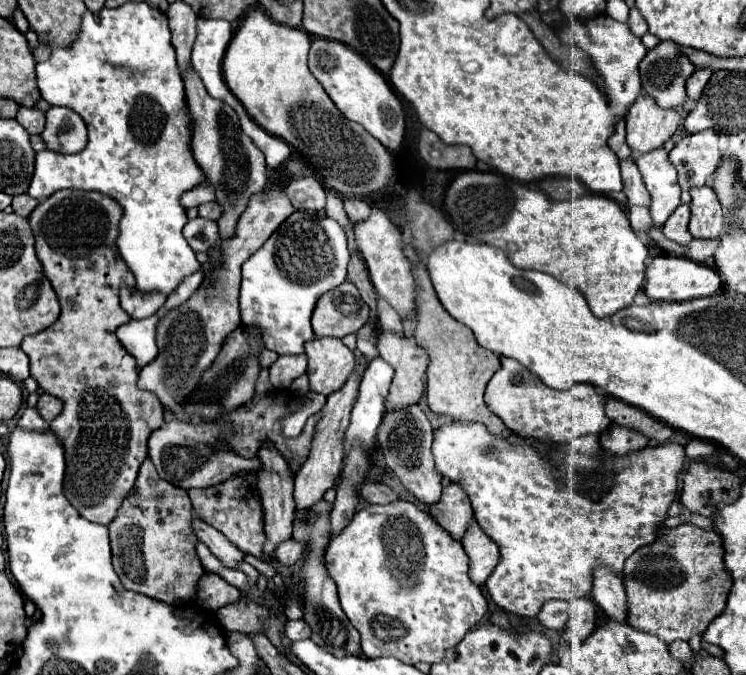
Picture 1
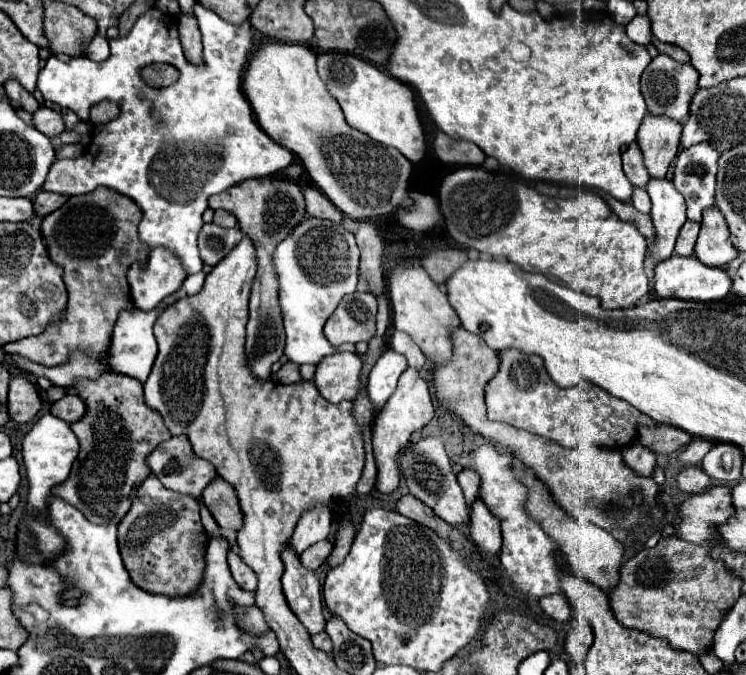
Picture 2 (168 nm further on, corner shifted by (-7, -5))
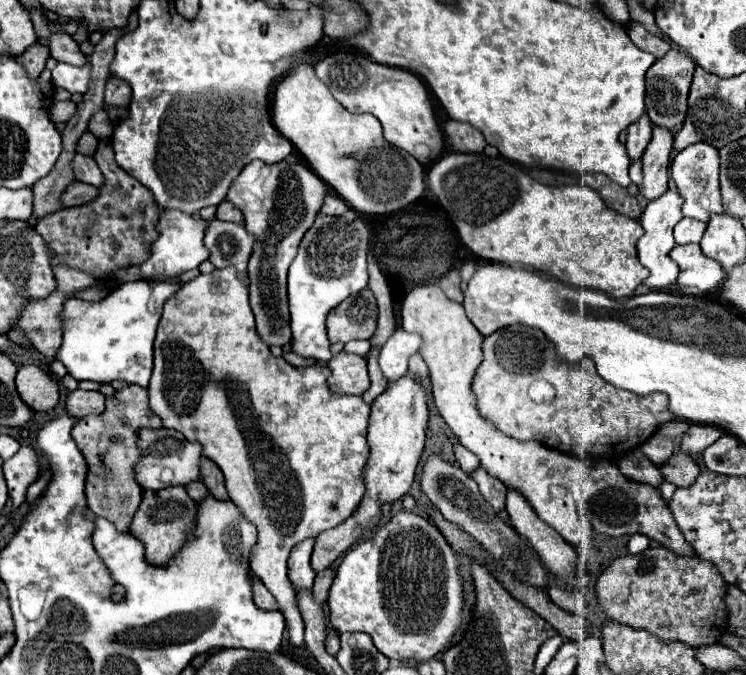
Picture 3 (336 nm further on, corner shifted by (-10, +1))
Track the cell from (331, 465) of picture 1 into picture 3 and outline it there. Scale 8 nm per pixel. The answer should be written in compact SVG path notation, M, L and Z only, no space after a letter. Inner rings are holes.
M307 538L303 542L299 542L289 556L289 580L291 584L297 588L311 588L313 586L313 578L315 578L315 570L311 568L311 552L313 552L313 544L315 538Z

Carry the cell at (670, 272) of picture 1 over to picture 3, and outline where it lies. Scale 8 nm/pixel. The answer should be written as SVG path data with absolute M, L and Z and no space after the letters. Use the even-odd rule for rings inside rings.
M699 244L675 246L671 250L671 260L679 266L677 286L681 290L683 288L697 288L699 292L711 292L725 278L723 268L715 260L707 258L701 252Z

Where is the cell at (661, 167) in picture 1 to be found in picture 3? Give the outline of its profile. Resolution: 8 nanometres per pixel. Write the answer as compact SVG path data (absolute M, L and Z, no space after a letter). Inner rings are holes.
M669 188L663 196L659 196L659 198L647 202L647 206L645 206L645 210L643 210L641 226L643 226L645 234L643 234L641 240L637 242L637 252L639 252L641 264L643 264L645 268L649 268L649 272L651 272L651 276L643 282L647 288L653 288L653 290L675 288L679 268L677 268L677 266L673 264L673 260L669 258L669 252L671 252L673 246L675 246L673 226L683 218L681 208L683 208L683 196L679 196L679 190L677 190L677 188Z

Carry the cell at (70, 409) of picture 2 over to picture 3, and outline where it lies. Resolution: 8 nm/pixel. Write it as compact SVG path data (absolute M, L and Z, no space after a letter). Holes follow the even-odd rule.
M73 390L67 394L65 408L75 418L83 418L89 414L101 414L105 408L105 396L101 392Z

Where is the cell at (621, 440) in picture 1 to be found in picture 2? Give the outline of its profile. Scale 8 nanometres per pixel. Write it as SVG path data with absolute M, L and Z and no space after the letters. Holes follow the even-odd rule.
M640 444L626 446L626 448L622 450L622 458L624 458L626 466L628 466L630 470L634 470L636 474L646 476L646 478L650 478L650 476L654 474L656 454L652 454L652 450L648 450L646 446L640 446Z

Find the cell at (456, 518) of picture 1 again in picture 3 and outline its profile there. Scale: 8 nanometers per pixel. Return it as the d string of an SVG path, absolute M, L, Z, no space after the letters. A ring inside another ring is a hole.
M455 444L455 458L457 458L457 462L459 462L459 466L461 466L461 470L465 470L467 474L473 474L479 466L481 466L481 462L479 462L479 458L471 452L471 450L467 450L463 444Z

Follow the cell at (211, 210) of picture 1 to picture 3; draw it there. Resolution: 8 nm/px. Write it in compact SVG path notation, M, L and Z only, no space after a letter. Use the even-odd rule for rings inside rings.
M221 202L219 206L217 206L217 216L215 218L219 218L219 220L229 220L229 222L243 222L243 214L241 214L241 210L239 208L235 208L231 202Z

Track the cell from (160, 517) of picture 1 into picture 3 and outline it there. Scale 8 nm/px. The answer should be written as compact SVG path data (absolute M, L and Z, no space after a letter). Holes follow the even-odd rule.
M183 486L161 488L159 492L145 490L143 500L131 522L131 536L135 536L145 546L145 558L153 566L167 566L173 556L183 548L197 520L197 502L189 498Z

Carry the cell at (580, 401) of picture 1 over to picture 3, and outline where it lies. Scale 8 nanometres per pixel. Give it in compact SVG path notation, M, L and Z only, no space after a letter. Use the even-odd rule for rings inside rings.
M521 324L497 330L483 340L483 362L473 378L473 392L479 412L499 430L577 456L583 456L583 450L593 450L595 458L617 456L609 460L619 460L623 452L633 450L661 424L673 420L665 394L635 396L619 390L597 374L591 360L569 366L557 358L553 344L541 330ZM547 384L555 392L549 398Z

